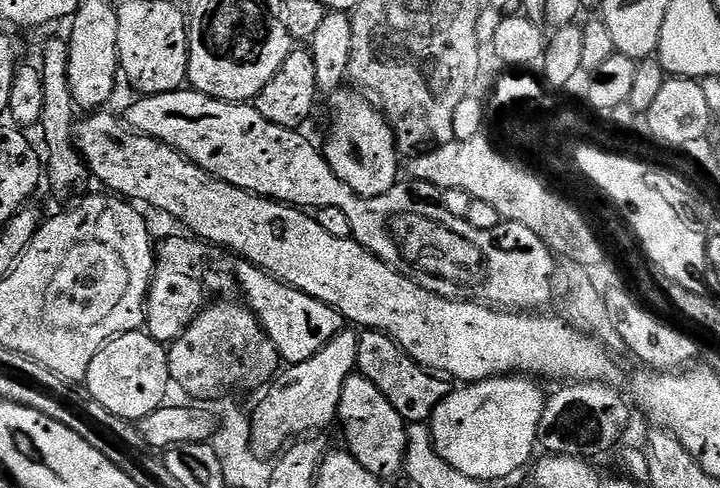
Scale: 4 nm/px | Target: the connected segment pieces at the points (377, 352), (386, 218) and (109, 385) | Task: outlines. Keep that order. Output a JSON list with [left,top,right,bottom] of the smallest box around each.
[[356,330,450,425],[128,90,557,310],[86,330,170,422]]

